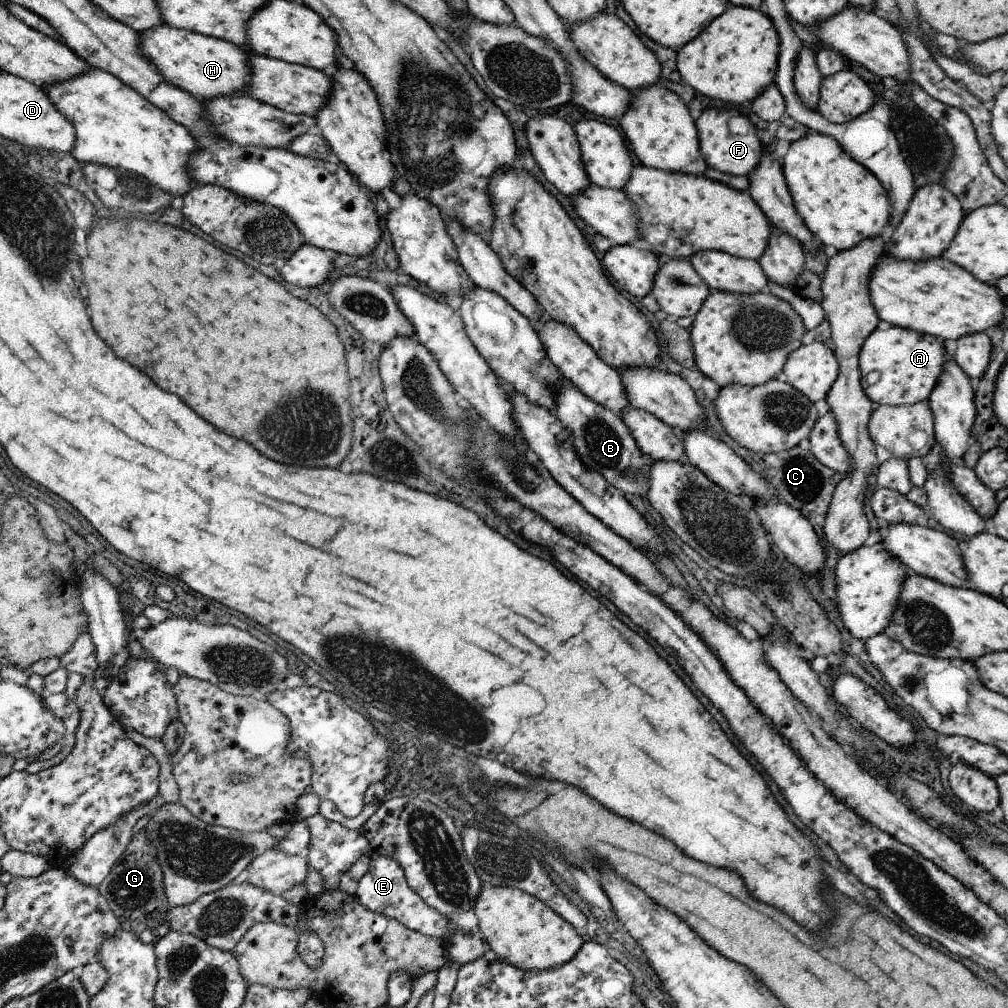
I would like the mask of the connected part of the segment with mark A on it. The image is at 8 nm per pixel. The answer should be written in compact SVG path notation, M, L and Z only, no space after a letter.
M891 326L886 330L875 329L866 338L859 354L861 385L866 396L880 405L913 405L929 398L932 389L945 367L946 349L940 338L918 333L917 330Z

